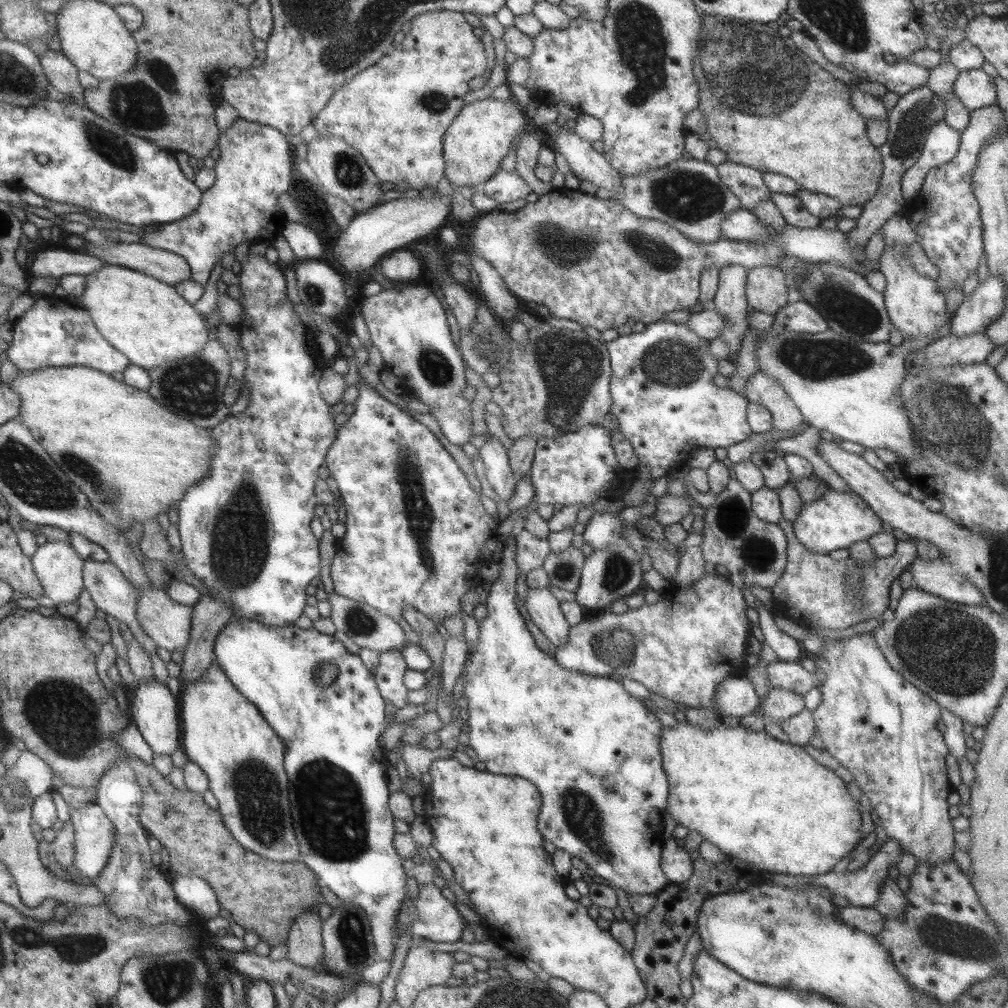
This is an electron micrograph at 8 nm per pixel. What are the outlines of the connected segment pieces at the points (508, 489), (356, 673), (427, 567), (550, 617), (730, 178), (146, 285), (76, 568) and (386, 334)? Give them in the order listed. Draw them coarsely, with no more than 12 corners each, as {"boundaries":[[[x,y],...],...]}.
{"boundaries":[[[491,433],[478,448],[485,478],[497,500],[508,500],[517,482],[508,451]],[[313,627],[214,658],[282,741],[301,860],[391,963],[406,878],[373,674]],[[360,381],[324,459],[331,590],[443,625],[497,522],[427,426]],[[549,587],[527,588],[524,607],[549,642],[563,647],[570,625]],[[729,161],[716,169],[723,184],[753,212],[770,198],[761,171]],[[107,265],[82,308],[143,370],[199,352],[209,326],[170,285]],[[47,541],[30,556],[55,605],[83,590],[83,559],[68,542]],[[431,288],[361,297],[371,343],[455,446],[464,362]]]}

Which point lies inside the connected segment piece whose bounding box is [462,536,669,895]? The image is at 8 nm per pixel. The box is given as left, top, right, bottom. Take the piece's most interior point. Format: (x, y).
(591, 749)

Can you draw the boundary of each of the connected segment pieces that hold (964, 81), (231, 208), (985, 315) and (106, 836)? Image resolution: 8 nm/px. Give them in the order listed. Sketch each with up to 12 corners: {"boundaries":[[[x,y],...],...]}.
{"boundaries":[[[982,69],[958,71],[952,92],[969,113],[996,102]],[[233,120],[215,180],[139,242],[183,257],[203,288],[237,244],[280,234],[288,137]],[[988,273],[953,312],[949,334],[985,332],[1005,283]],[[94,802],[68,809],[73,868],[91,883],[109,859],[115,832]]]}

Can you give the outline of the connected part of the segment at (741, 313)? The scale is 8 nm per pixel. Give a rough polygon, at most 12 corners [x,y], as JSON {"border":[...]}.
{"border":[[719,269],[710,307],[723,316],[719,340],[737,364],[747,301],[748,270]]}

